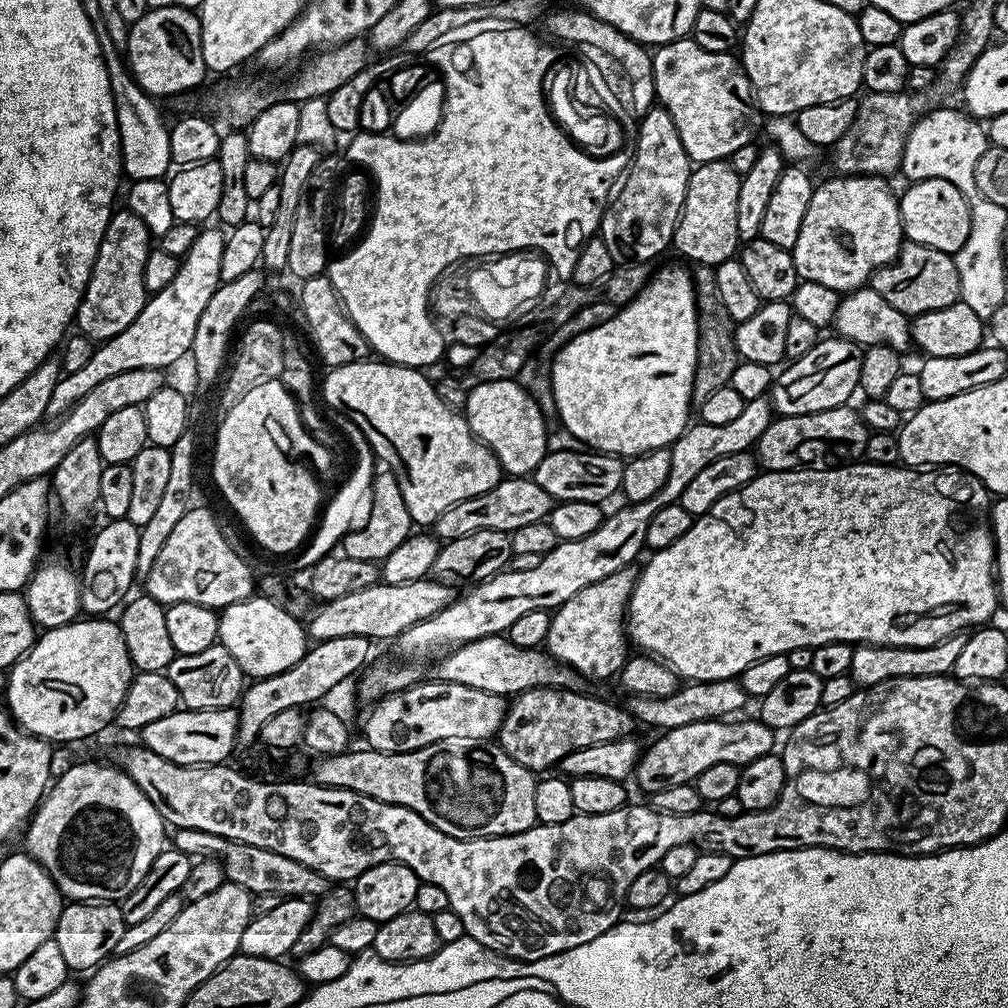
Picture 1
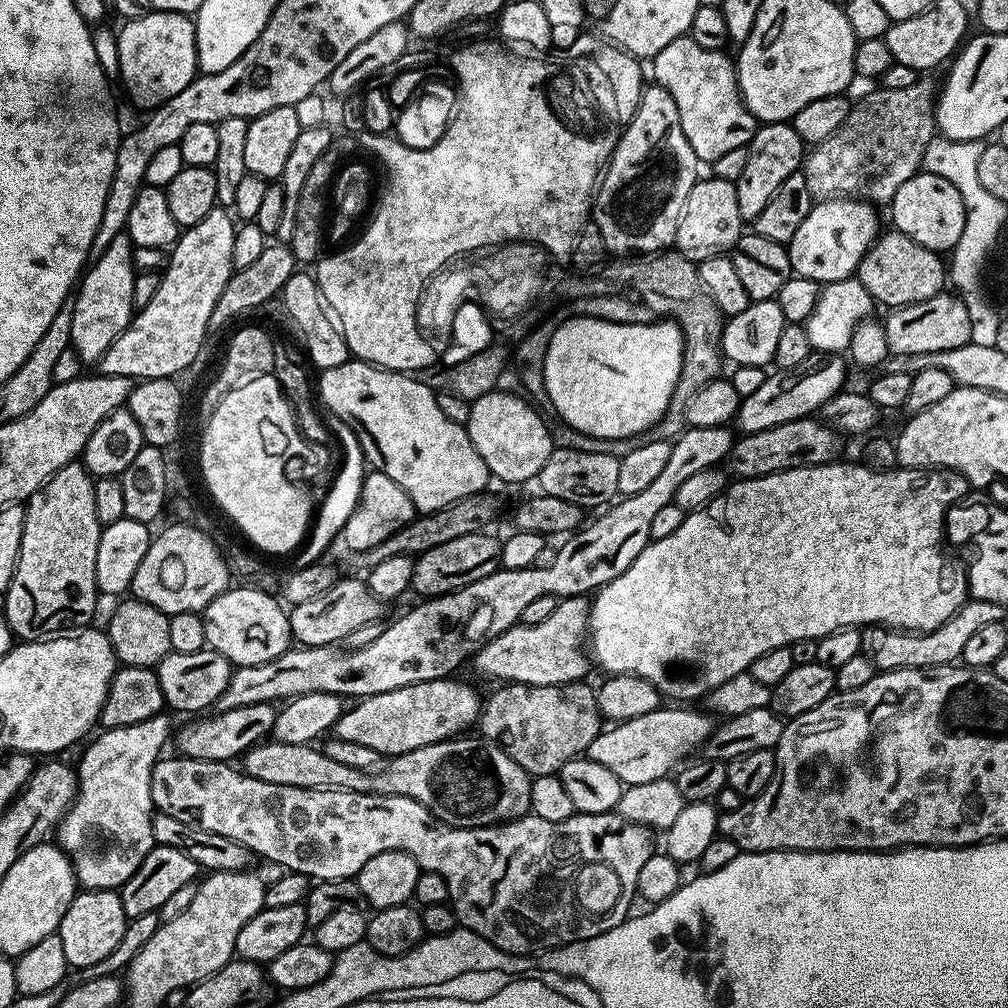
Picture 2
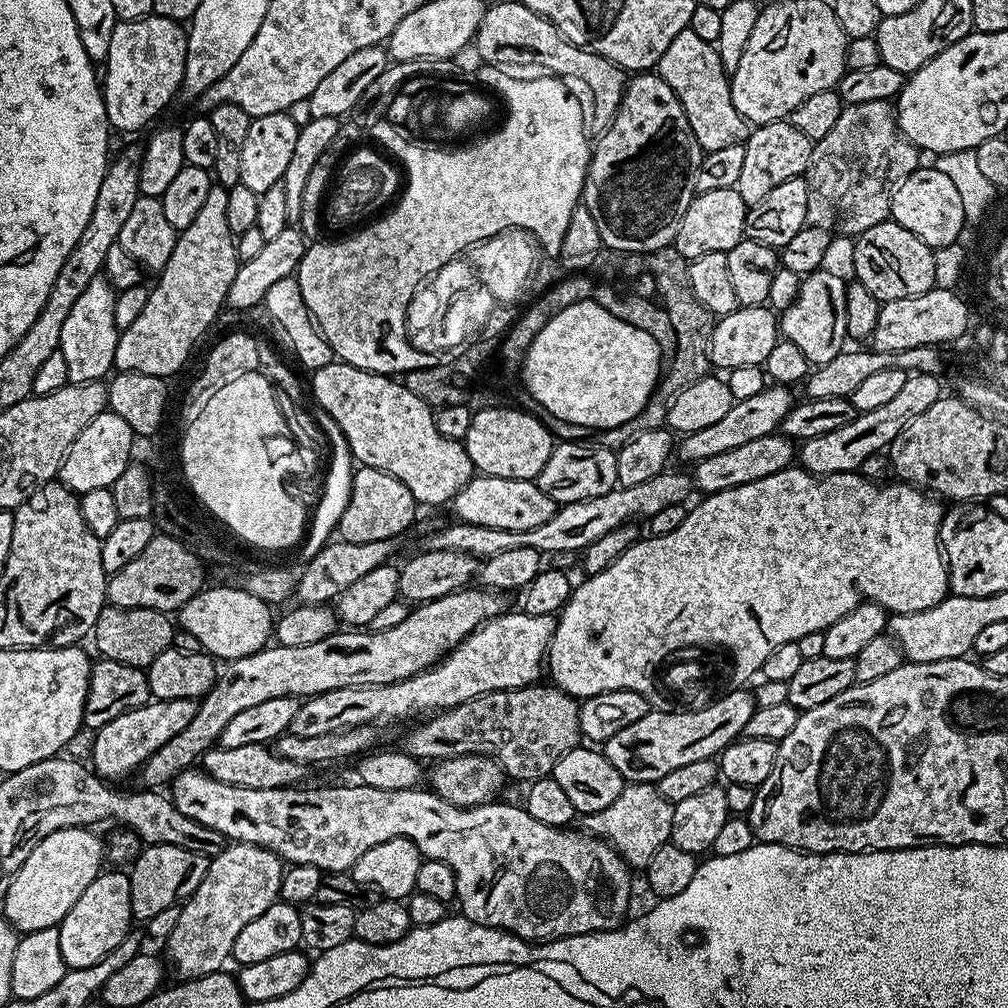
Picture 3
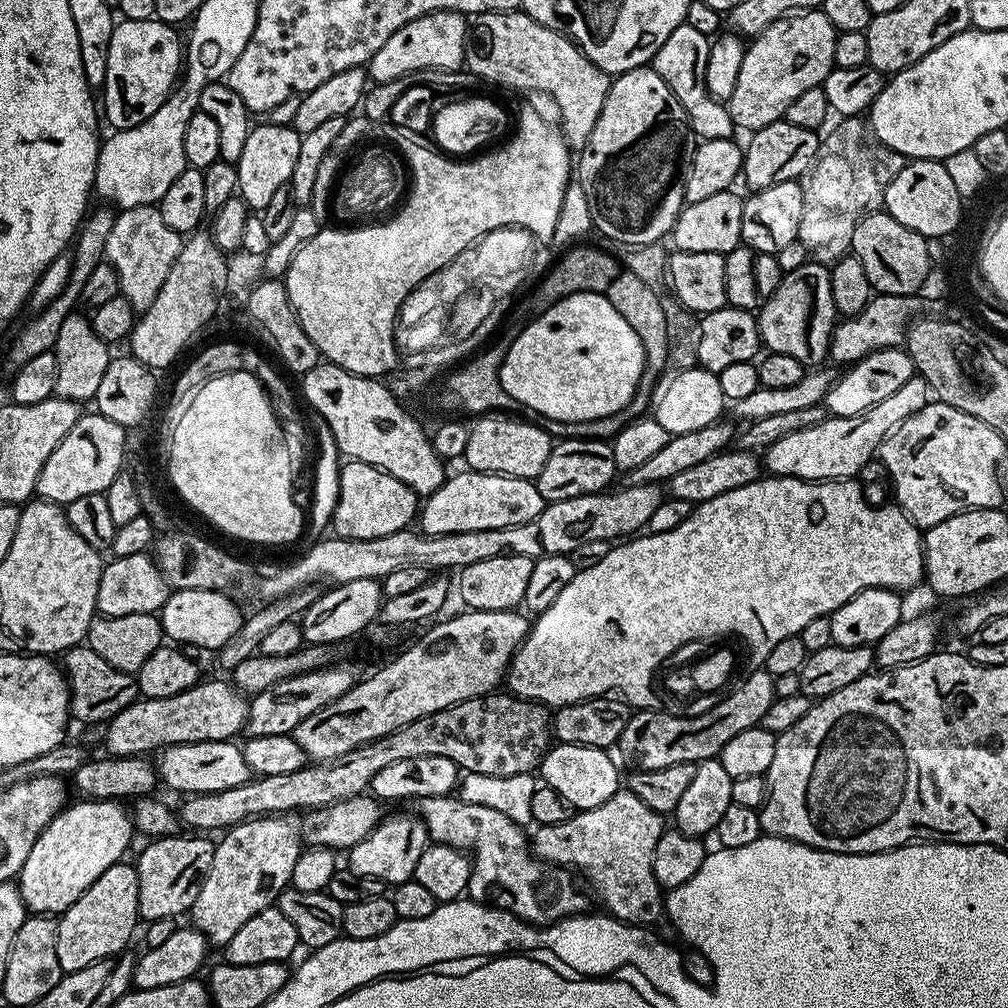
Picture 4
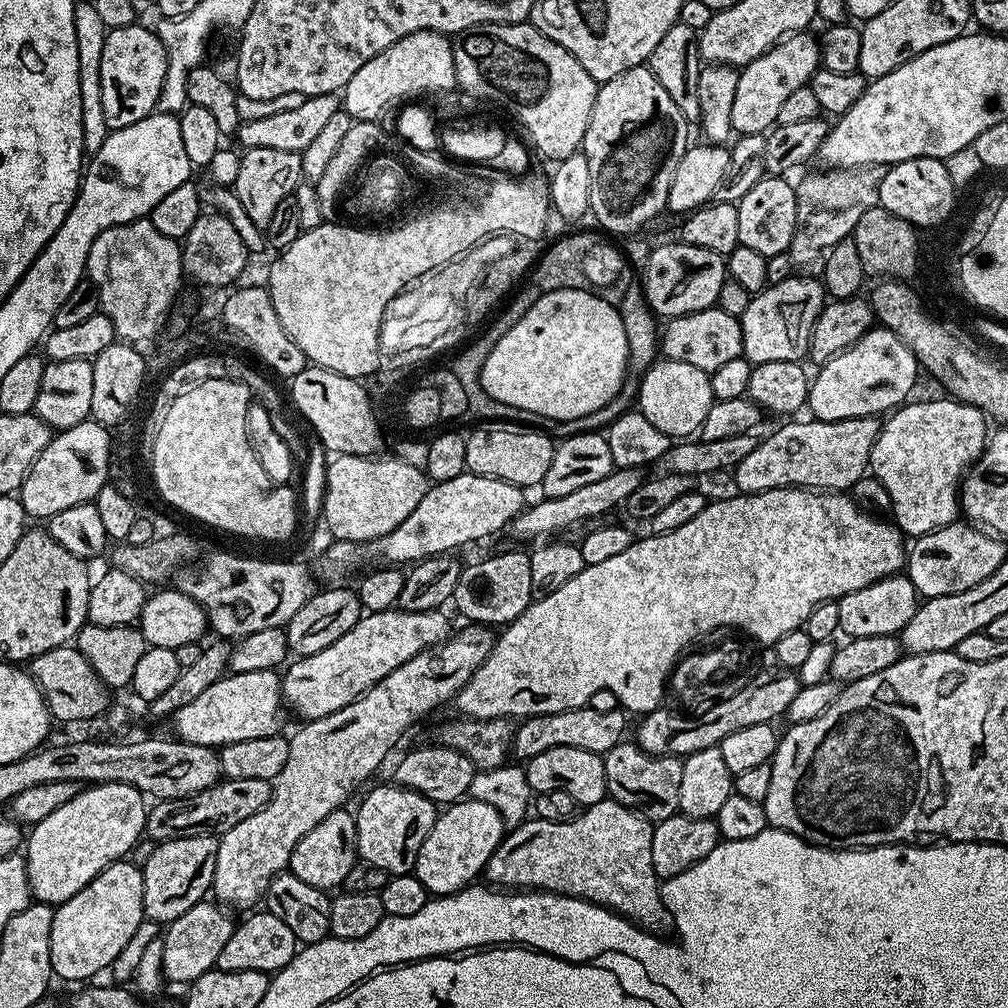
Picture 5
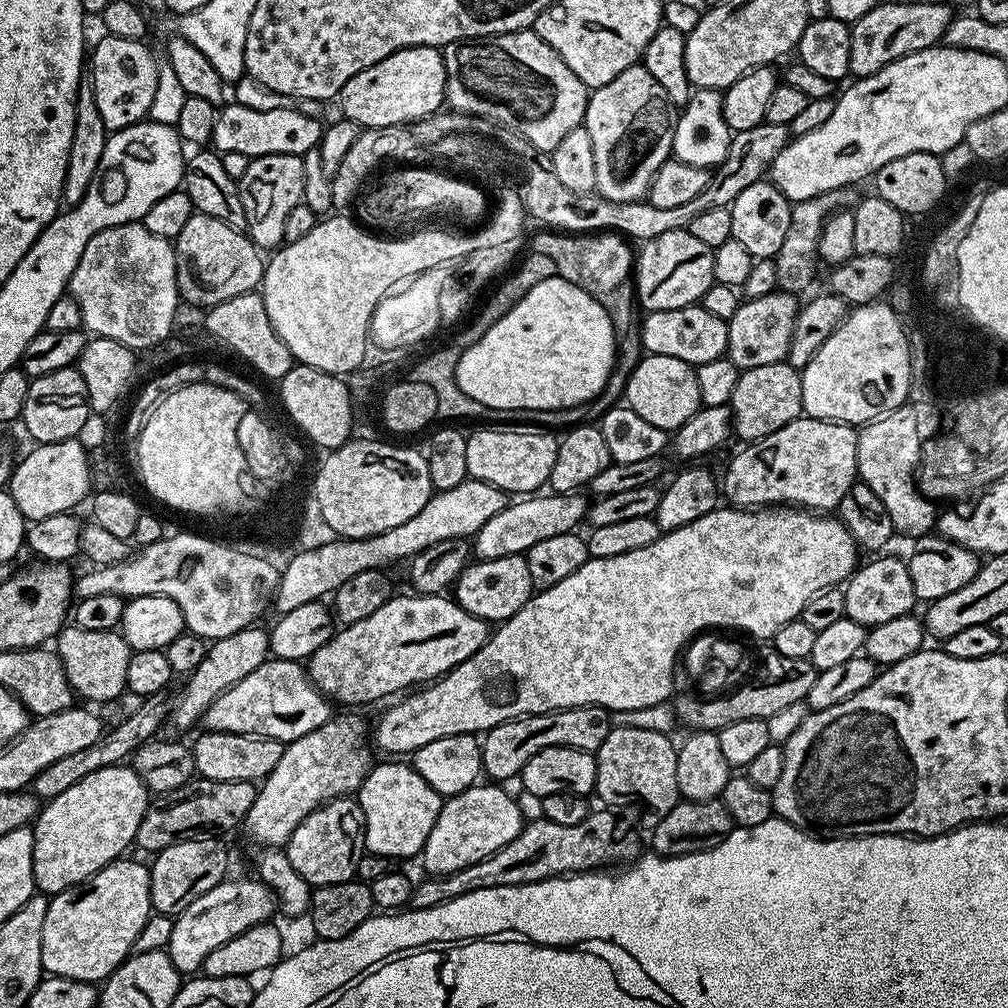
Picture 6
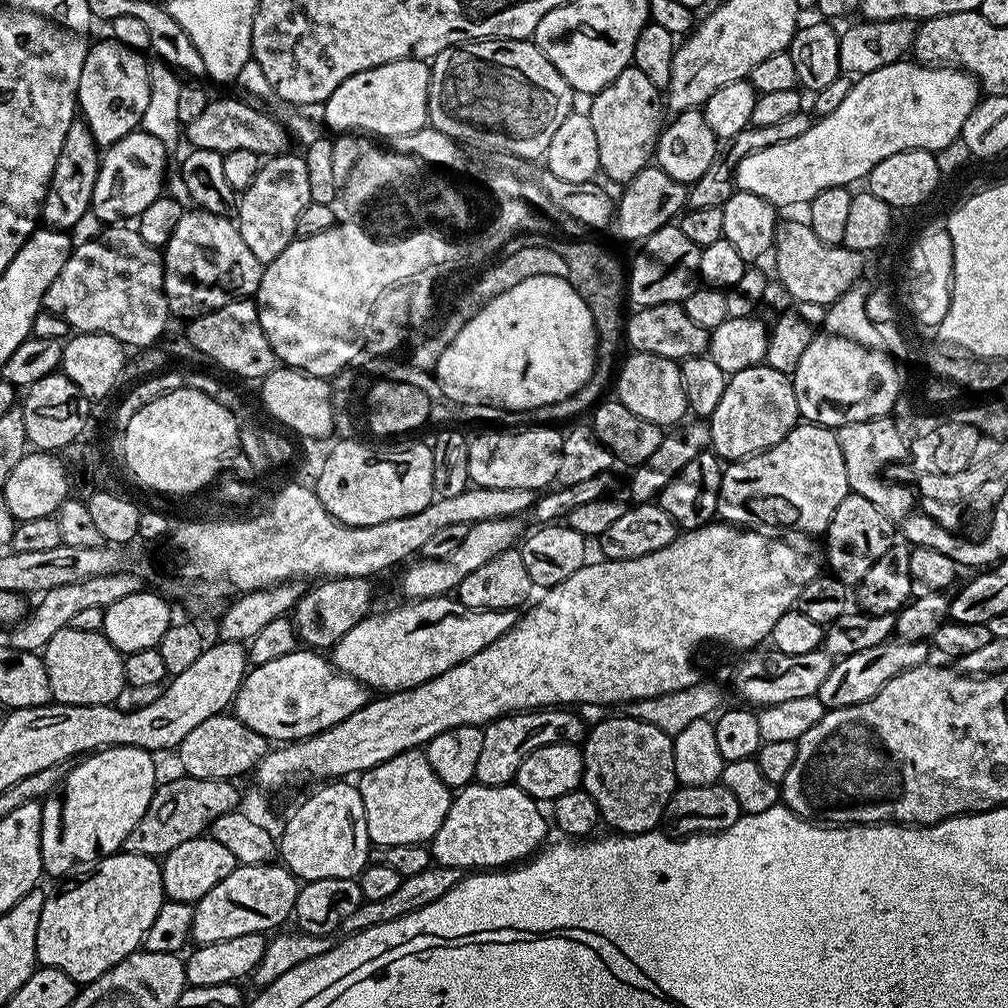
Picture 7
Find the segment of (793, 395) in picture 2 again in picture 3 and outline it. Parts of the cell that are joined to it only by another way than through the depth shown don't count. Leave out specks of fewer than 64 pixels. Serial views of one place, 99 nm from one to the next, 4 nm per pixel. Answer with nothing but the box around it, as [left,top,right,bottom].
[678,386,794,466]

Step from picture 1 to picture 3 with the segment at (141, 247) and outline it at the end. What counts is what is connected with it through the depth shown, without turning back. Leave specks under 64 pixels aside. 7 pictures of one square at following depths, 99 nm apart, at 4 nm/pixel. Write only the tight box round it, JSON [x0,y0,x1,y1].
[58,275,121,384]

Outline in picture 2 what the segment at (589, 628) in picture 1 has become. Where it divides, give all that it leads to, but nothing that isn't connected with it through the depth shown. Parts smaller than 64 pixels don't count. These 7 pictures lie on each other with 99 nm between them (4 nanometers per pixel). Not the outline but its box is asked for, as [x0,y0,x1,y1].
[475,596,590,686]

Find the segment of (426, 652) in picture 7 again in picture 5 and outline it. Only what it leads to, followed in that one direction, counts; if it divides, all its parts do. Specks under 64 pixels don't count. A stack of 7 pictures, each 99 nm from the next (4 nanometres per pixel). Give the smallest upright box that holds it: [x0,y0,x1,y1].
[280,610,450,722]

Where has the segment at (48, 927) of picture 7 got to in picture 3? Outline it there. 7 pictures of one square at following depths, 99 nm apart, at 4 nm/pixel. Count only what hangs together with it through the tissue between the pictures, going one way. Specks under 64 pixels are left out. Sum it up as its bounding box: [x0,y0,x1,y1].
[58,870,134,969]

